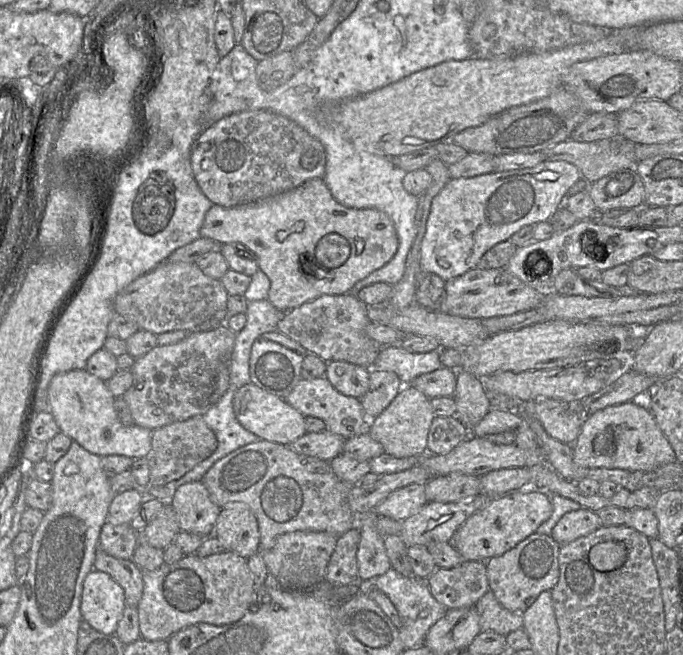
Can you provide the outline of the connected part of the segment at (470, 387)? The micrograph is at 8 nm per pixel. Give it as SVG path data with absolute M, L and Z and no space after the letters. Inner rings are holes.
M462 369L454 371L457 374L456 390L453 397L456 402L456 416L471 433L471 429L474 428L491 410L491 403L482 383L482 379Z

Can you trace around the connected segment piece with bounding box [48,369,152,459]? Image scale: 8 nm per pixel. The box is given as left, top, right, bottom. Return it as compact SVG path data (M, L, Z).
M85 369L58 373L48 387L49 411L60 432L72 441L100 457L123 455L132 459L145 458L151 450L152 431L135 424L121 424L114 409L114 400L106 382Z

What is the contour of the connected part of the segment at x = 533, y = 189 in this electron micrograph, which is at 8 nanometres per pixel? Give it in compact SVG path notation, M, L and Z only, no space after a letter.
M543 161L531 168L492 172L475 176L471 178L450 179L442 190L434 197L430 207L430 213L426 223L426 231L421 243L420 251L420 268L423 271L434 273L440 276L444 281L448 281L457 276L463 275L477 267L481 257L495 245L508 240L513 234L518 232L522 227L528 225L535 225L539 222L549 221L552 214L563 205L565 201L565 194L568 189L581 178L579 169L566 161Z

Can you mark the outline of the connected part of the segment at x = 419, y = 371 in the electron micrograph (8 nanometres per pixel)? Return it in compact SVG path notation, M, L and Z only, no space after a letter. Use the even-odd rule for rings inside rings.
M389 345L382 348L372 370L392 371L404 385L411 385L416 377L441 367L440 349L426 353L411 353L399 345Z

